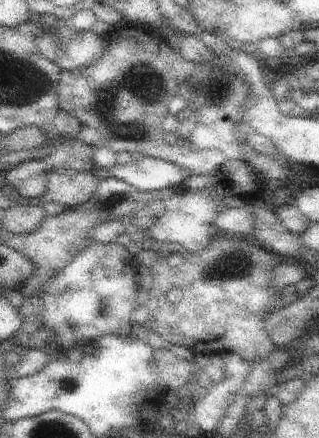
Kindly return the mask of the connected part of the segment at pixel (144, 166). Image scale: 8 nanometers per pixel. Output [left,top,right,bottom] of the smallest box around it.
[108,155,192,195]

